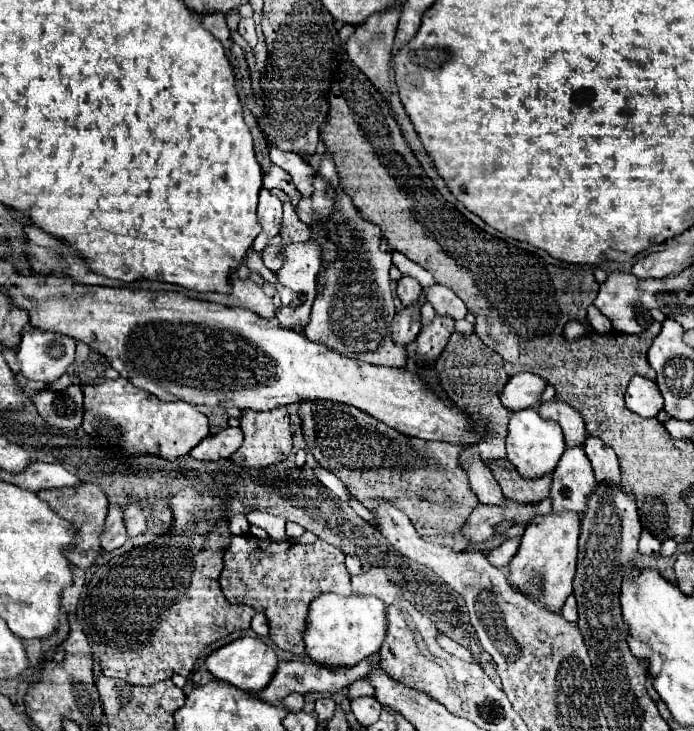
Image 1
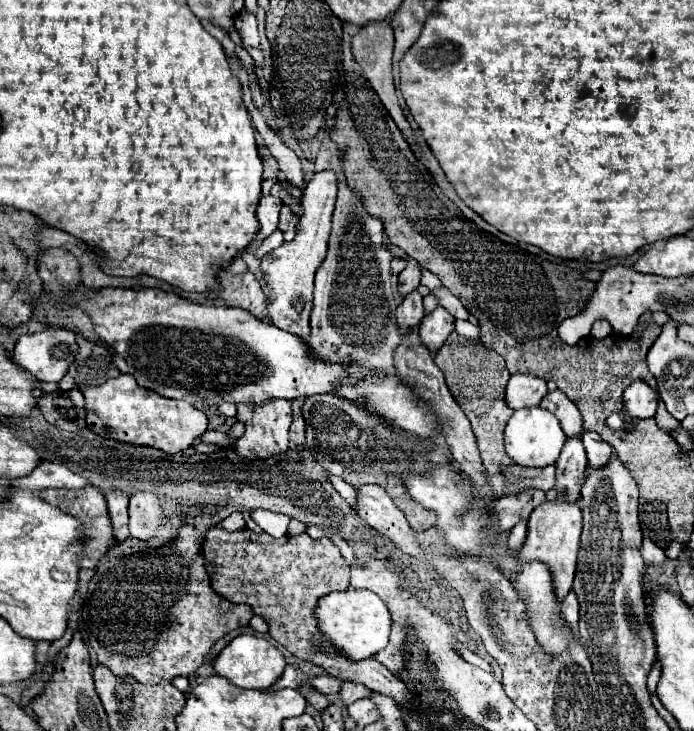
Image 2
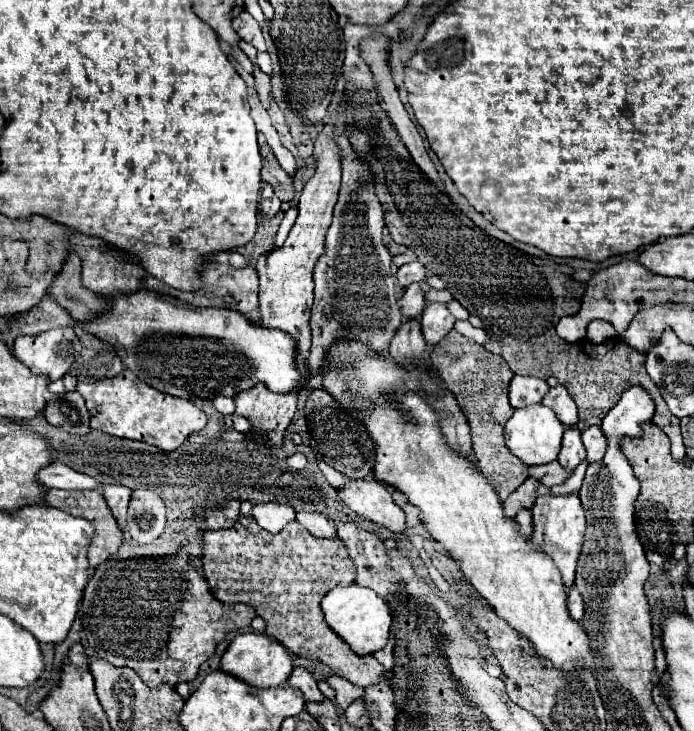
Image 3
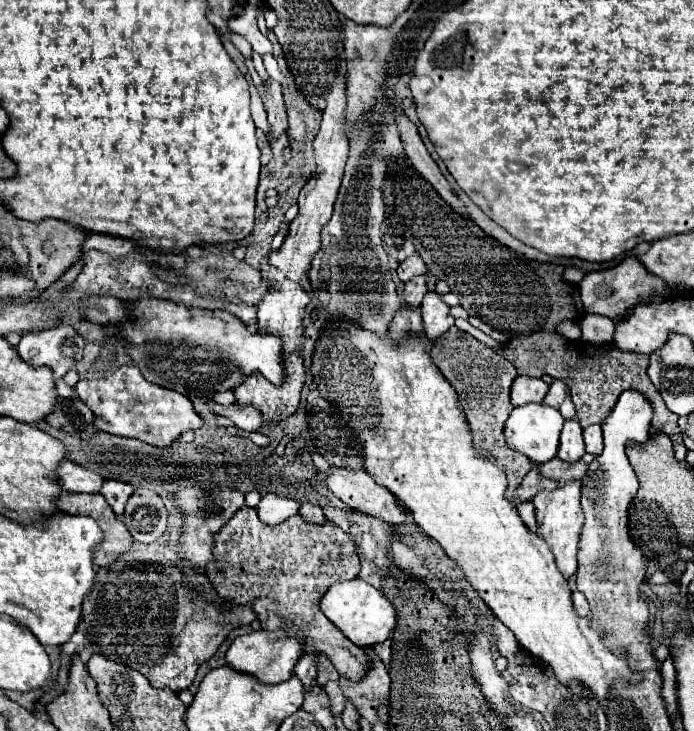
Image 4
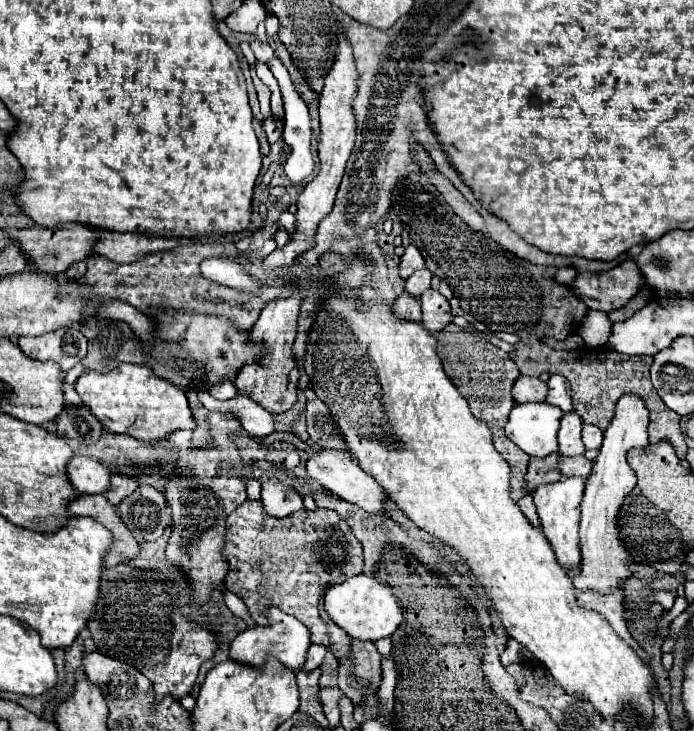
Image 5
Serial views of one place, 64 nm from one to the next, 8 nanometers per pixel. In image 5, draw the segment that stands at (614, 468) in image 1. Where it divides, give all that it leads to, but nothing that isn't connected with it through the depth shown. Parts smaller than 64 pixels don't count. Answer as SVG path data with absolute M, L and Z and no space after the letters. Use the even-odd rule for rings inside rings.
M584 424L582 440L584 440L586 448L600 448L600 444L602 444L602 430L596 428L594 424Z

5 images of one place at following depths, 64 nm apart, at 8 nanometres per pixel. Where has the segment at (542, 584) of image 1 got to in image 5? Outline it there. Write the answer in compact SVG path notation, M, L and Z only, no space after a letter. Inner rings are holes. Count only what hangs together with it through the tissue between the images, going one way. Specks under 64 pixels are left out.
M566 478L554 484L540 486L534 492L534 504L540 516L542 532L548 538L552 550L556 552L556 560L562 568L574 570L580 566L580 540L578 540L578 524L580 524L580 500L584 494L584 480L582 478Z

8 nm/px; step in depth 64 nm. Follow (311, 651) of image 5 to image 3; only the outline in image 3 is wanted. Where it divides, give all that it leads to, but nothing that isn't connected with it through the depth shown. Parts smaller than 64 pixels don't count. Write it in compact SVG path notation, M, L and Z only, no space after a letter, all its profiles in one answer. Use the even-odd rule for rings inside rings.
M294 668L294 672L288 678L288 684L298 688L304 694L306 702L322 702L324 700L322 692L318 690L318 684L316 684L314 676L304 668Z

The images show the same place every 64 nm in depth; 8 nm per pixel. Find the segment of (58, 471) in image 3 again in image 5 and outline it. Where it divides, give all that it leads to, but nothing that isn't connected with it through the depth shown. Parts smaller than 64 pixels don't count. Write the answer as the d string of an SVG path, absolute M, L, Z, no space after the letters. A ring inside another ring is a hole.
M72 456L66 476L80 494L104 494L110 488L110 470L86 456Z

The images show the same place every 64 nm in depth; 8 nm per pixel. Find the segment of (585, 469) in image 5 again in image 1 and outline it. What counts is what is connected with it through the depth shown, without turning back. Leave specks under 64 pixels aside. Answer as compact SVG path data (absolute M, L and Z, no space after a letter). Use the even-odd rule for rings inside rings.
M492 460L492 464L488 464L488 468L492 468L492 474L494 474L496 482L500 484L506 500L520 502L520 504L536 504L536 502L548 498L552 476L526 480L526 478L520 478L518 472L514 472L510 464L508 466L502 464L502 460Z

